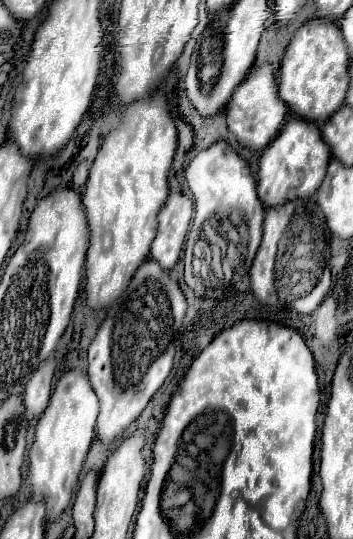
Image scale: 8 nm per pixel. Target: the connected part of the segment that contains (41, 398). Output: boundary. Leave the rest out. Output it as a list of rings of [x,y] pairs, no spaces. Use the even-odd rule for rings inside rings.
[[[46,360],[38,366],[32,380],[28,382],[24,392],[26,420],[38,418],[46,410],[52,394],[52,376],[54,376],[54,360]]]

